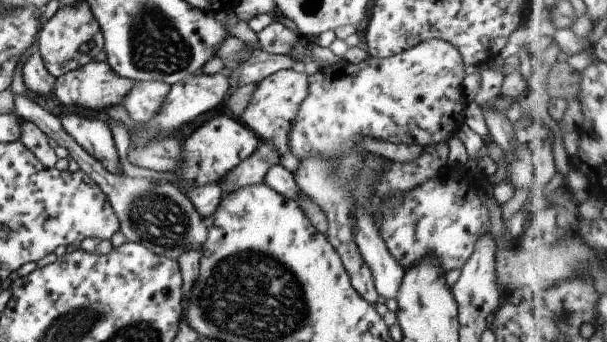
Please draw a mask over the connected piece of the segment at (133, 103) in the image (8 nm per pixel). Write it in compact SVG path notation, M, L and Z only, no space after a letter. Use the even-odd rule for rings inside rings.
M135 81L131 90L121 100L121 106L125 108L130 124L143 124L153 118L159 112L161 102L165 100L170 87L161 81Z

